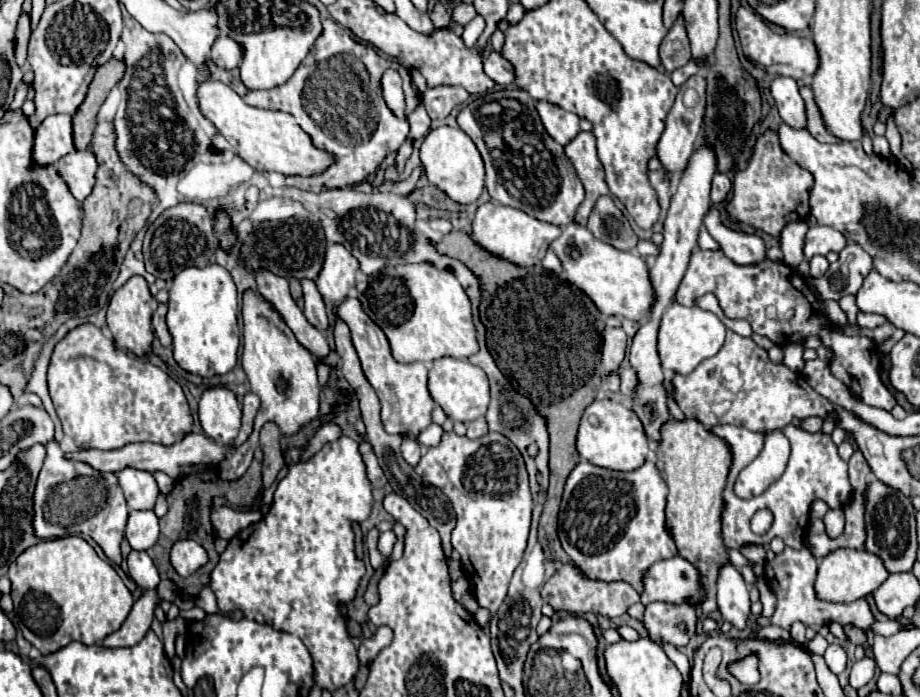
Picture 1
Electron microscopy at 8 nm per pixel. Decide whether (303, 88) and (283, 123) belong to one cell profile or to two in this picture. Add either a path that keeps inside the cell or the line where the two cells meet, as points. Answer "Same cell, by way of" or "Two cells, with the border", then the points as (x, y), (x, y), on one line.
Two cells, with the border (243, 98), (246, 104), (256, 108), (291, 114), (300, 125), (300, 128), (312, 139), (312, 144), (318, 150), (329, 153)

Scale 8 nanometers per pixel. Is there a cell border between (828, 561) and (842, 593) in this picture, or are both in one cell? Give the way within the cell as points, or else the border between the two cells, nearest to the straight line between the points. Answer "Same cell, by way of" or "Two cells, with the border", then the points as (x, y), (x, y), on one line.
Same cell, by way of (830, 578)

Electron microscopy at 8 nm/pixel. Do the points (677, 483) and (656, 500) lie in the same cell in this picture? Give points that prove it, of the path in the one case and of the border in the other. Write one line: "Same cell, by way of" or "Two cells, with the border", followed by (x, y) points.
Two cells, with the border (655, 460), (659, 469), (661, 469), (661, 473), (663, 473), (667, 486), (665, 527), (668, 529), (672, 540), (674, 540), (677, 555)

